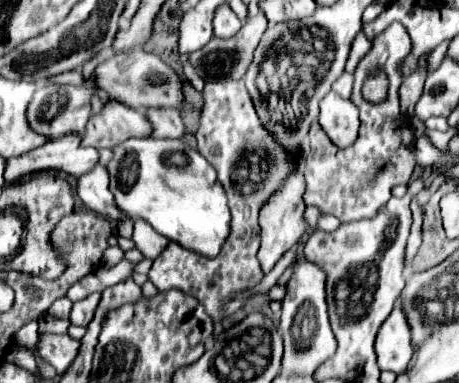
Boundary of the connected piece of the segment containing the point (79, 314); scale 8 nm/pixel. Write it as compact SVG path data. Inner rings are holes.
M94 292L94 294L86 296L84 300L74 302L72 312L70 312L70 322L74 326L86 326L92 320L92 316L94 316L94 308L98 306L98 300L100 300L100 294Z

